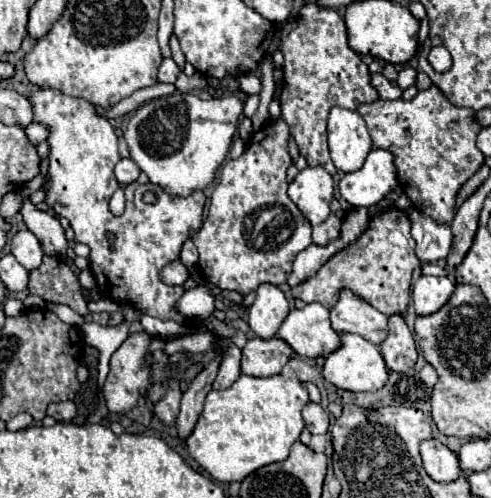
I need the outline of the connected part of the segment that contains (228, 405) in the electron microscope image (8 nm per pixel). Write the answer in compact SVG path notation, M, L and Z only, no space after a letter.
M282 374L270 378L254 378L254 376L240 376L230 388L226 390L212 390L206 396L204 410L198 418L198 424L190 438L186 440L186 448L190 456L218 482L242 482L250 472L256 468L268 466L272 462L280 462L288 458L288 452L294 442L298 442L300 432L304 430L302 408L308 404L308 392L298 380L284 378Z

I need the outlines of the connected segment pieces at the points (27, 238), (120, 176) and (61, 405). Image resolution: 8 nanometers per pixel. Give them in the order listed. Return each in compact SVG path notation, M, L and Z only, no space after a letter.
M22 230L16 232L12 238L12 256L26 268L26 270L34 270L42 264L42 248L38 238L30 232L30 230Z
M122 158L122 160L116 164L114 172L116 172L116 180L120 182L120 186L126 186L126 184L130 184L130 182L136 182L138 176L140 176L140 168L138 168L130 158Z
M58 402L58 404L50 404L46 410L48 416L52 416L58 422L70 422L72 418L76 418L76 406L74 402Z

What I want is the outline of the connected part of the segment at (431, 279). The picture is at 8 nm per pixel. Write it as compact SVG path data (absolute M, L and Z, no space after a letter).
M420 276L412 284L412 302L417 315L426 316L440 310L450 294L454 292L454 282L446 276Z

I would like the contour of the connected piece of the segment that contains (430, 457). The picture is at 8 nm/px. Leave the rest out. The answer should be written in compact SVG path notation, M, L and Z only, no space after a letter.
M430 438L420 442L420 454L424 462L424 470L428 476L436 482L452 482L460 474L458 458L452 454L448 446L444 446L440 440Z

